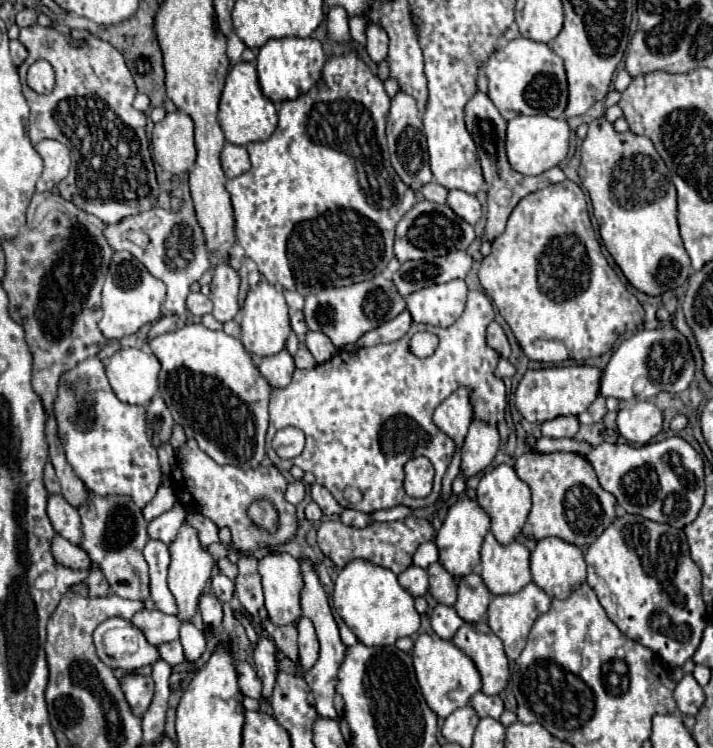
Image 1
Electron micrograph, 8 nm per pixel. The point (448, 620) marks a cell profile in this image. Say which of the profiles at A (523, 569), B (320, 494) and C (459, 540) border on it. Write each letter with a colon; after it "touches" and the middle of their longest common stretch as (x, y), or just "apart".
A: apart
B: apart
C: apart

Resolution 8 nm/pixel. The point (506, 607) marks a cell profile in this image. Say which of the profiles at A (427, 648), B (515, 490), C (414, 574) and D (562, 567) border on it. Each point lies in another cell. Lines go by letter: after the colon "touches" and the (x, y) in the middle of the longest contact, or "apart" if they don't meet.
A: apart
B: apart
C: apart
D: touches (542, 589)

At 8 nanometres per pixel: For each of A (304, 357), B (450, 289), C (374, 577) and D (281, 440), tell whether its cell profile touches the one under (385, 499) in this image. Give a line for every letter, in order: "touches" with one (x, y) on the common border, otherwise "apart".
A: touches (306, 368)
B: touches (452, 324)
C: apart
D: touches (276, 452)

